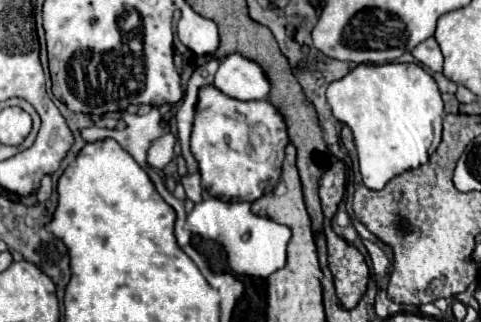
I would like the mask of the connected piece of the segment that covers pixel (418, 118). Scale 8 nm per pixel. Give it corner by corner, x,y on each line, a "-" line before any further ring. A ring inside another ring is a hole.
359,64
347,76
329,84
327,102
333,116
353,130
363,184
369,190
383,190
393,176
425,164
441,140
443,100
433,76
419,64

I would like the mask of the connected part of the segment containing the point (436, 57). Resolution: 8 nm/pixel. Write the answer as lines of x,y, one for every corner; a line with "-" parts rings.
431,36
427,40
423,40
421,44
417,44
411,54
415,56
417,62
421,62
423,66
427,66
429,70
435,70
435,72
441,72
443,68
443,54
441,54
441,48
437,44
437,40

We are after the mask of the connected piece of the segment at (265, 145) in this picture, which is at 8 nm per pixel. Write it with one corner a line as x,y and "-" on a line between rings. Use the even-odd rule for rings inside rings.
203,86
199,90
199,100
195,108
195,122
191,132
191,152
199,164
201,172
201,186
207,190
213,198
219,200
247,200
253,202
261,198
263,194
271,192
281,176
281,164
285,158
285,146
289,144
287,128
283,122
283,116
269,100
251,100
241,102
235,100
215,86

